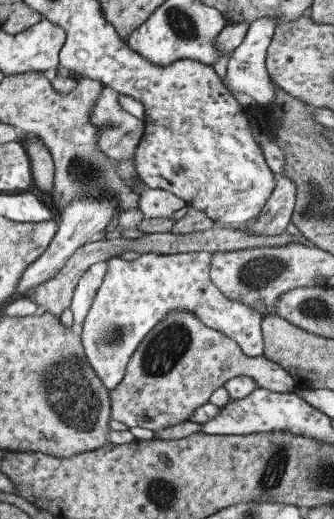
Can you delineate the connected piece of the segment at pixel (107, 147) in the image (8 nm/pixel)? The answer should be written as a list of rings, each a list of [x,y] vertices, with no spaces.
[[[102,86],[90,111],[90,124],[98,131],[98,148],[111,160],[134,157],[144,123],[118,104],[118,93]]]

